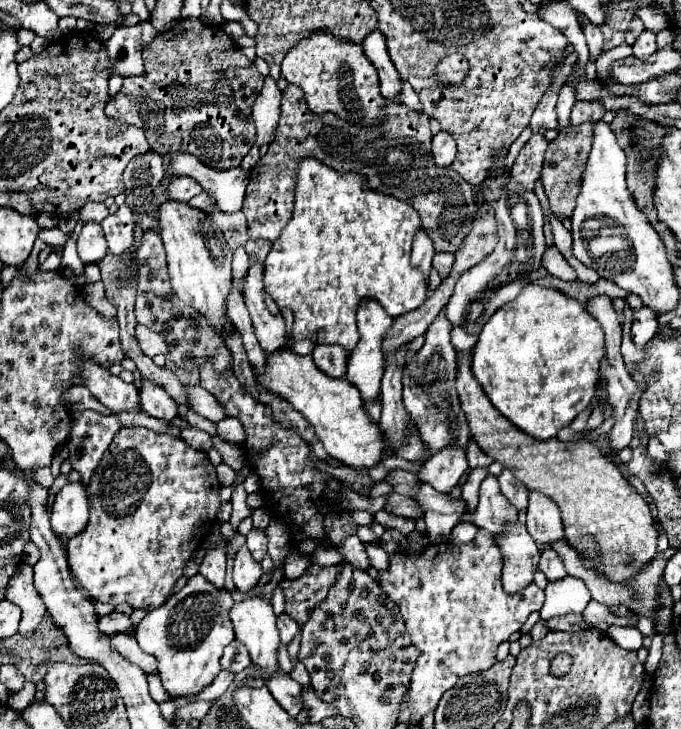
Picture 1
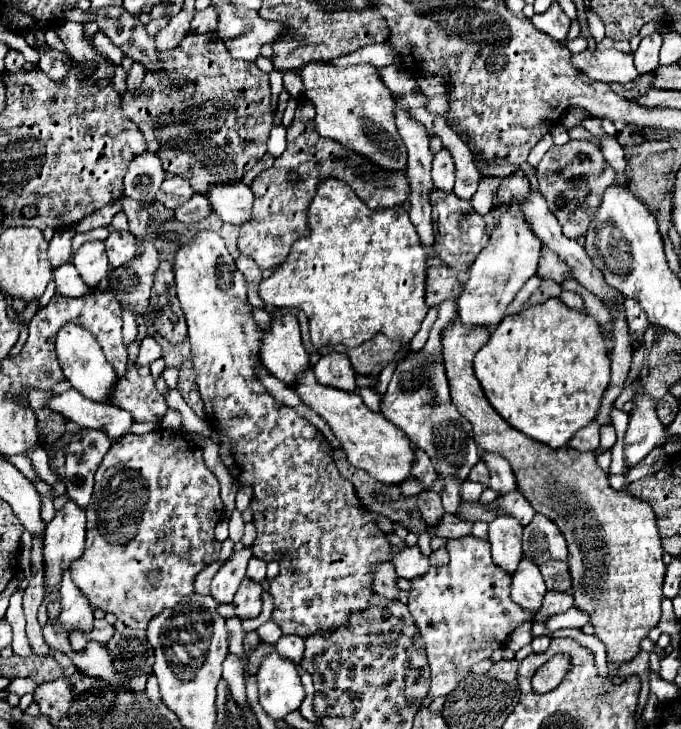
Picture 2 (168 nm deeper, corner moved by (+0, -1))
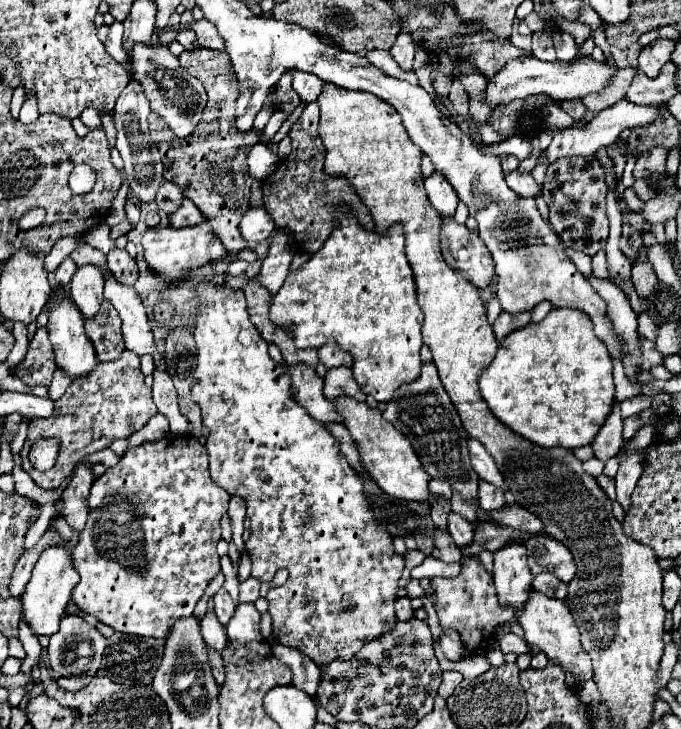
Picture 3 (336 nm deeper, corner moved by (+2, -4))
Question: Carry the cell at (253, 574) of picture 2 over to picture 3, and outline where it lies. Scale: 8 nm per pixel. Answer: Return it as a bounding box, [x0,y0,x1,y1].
[239,577,261,603]

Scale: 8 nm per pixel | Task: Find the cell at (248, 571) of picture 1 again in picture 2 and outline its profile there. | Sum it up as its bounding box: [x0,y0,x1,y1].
[235,578,263,618]

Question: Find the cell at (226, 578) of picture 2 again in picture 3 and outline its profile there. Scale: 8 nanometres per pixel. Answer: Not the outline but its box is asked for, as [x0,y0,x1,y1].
[213,589,237,625]

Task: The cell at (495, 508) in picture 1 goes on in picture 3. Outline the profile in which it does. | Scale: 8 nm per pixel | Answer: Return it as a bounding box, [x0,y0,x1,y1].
[493,543,533,611]

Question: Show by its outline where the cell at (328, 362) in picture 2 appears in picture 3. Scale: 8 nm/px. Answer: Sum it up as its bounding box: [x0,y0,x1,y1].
[325,367,367,401]

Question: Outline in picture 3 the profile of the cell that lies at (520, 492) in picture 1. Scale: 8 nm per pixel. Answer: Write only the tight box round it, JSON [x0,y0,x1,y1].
[469,437,503,487]

